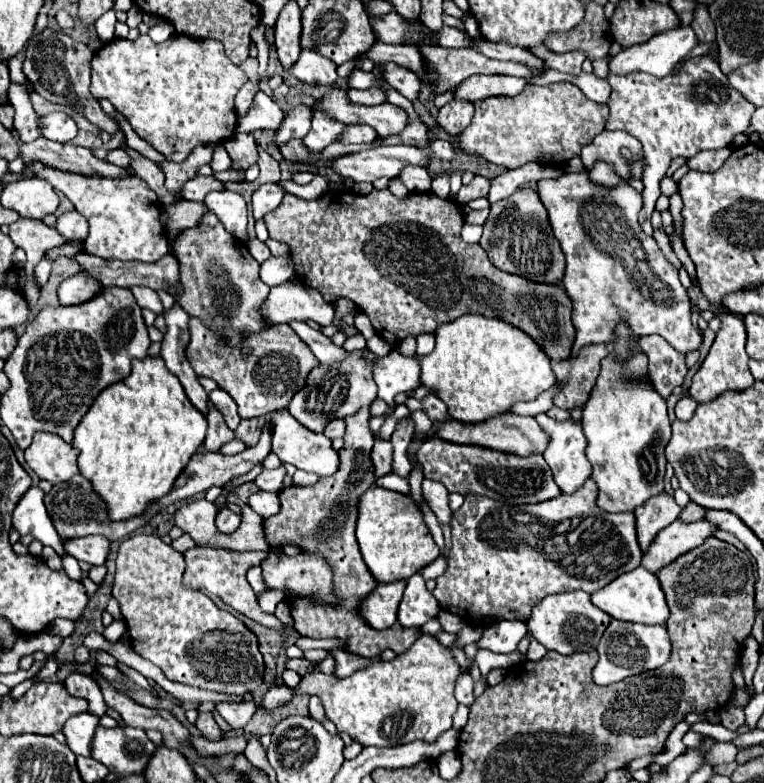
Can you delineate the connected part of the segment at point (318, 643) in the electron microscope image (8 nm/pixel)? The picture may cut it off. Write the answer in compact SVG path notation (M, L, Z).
M297 637L295 639L295 645L299 647L299 649L327 649L327 651L331 651L331 643L329 643L329 639L311 639L311 637Z

